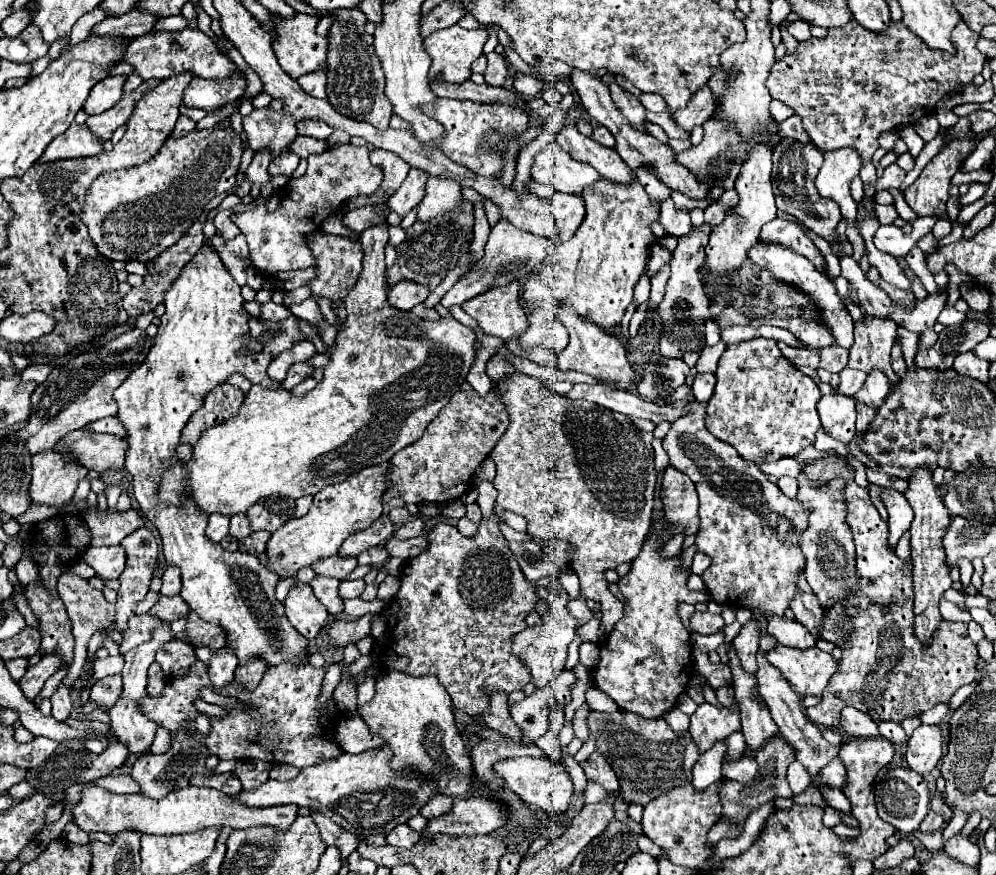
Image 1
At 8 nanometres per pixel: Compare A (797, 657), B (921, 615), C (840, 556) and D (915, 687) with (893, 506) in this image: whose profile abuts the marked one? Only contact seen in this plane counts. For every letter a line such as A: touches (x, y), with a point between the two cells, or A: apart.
A: apart
B: touches (910, 508)
C: apart
D: touches (887, 538)

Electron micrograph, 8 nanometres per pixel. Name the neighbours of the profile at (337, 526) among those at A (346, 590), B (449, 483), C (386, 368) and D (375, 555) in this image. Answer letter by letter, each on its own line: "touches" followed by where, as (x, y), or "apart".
A: apart
B: touches (388, 482)
C: touches (350, 475)
D: apart

